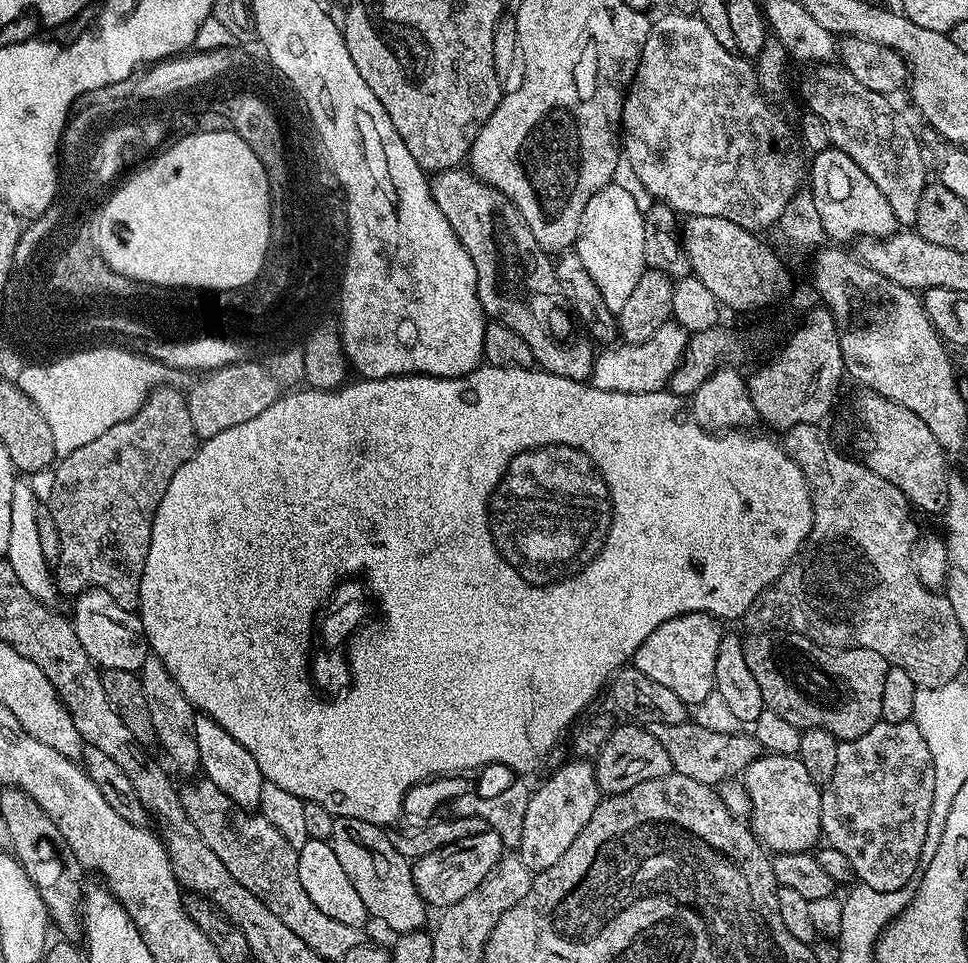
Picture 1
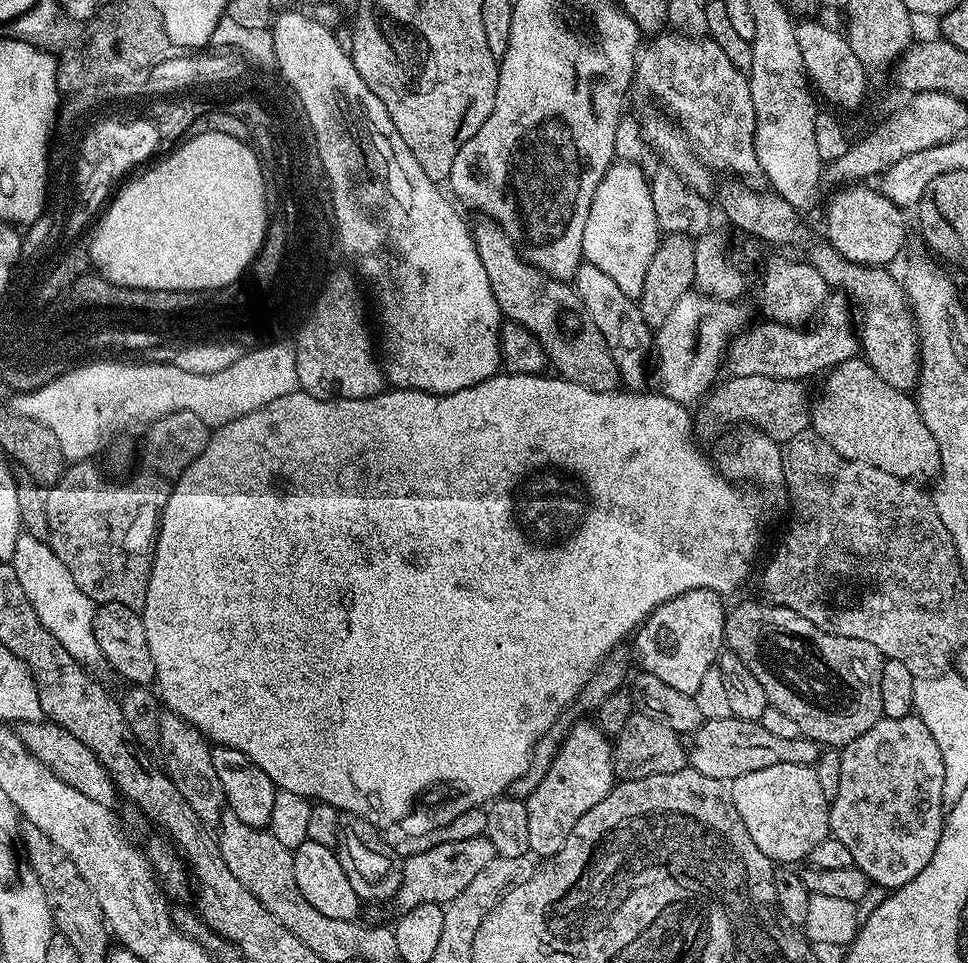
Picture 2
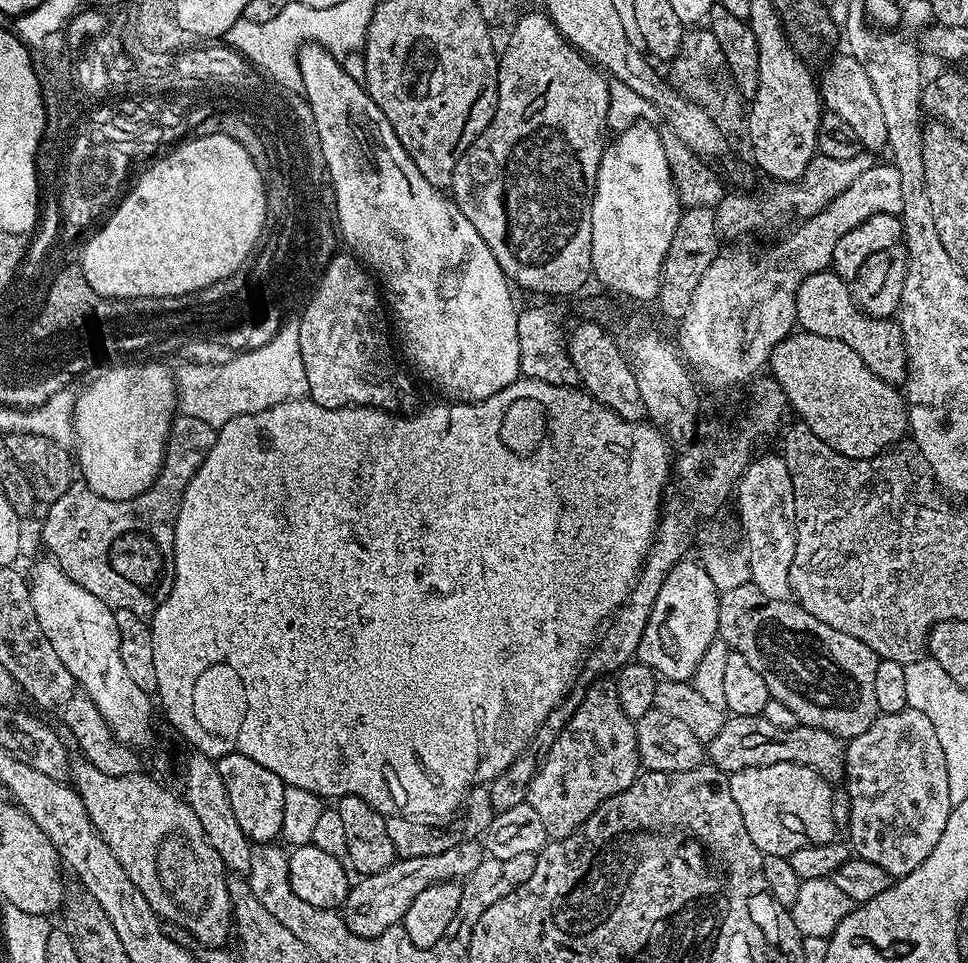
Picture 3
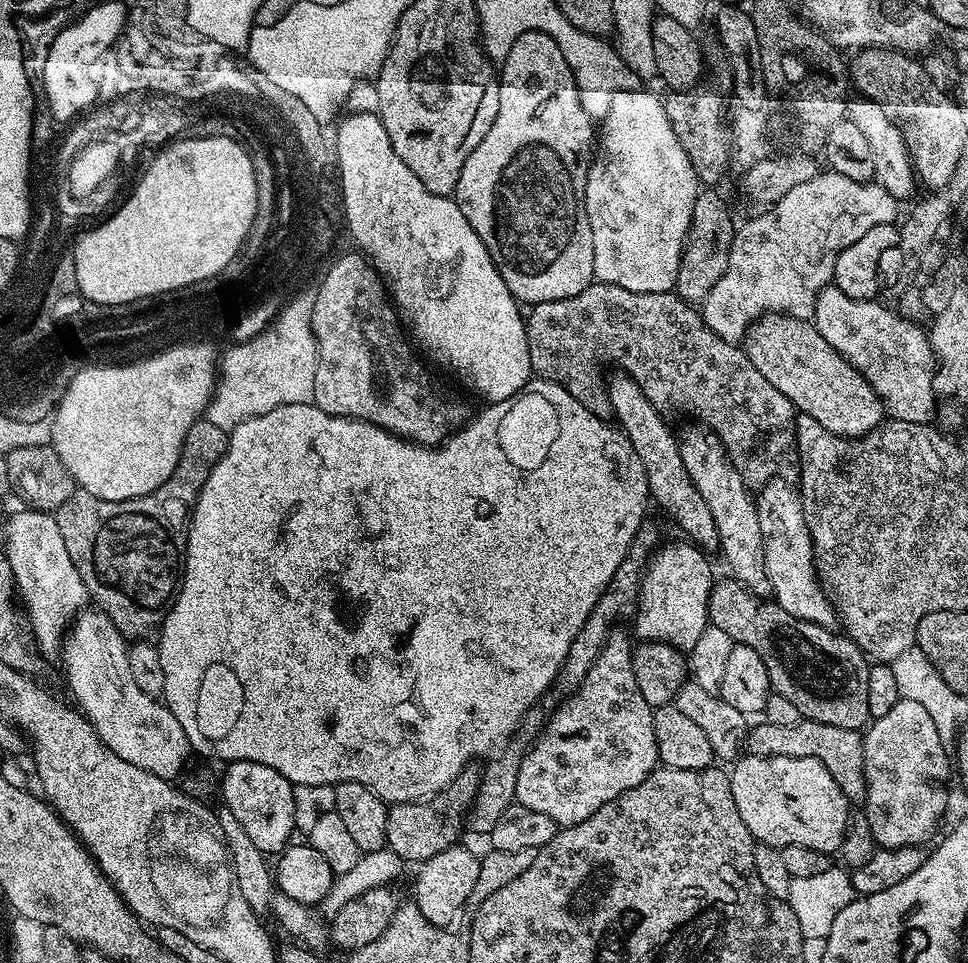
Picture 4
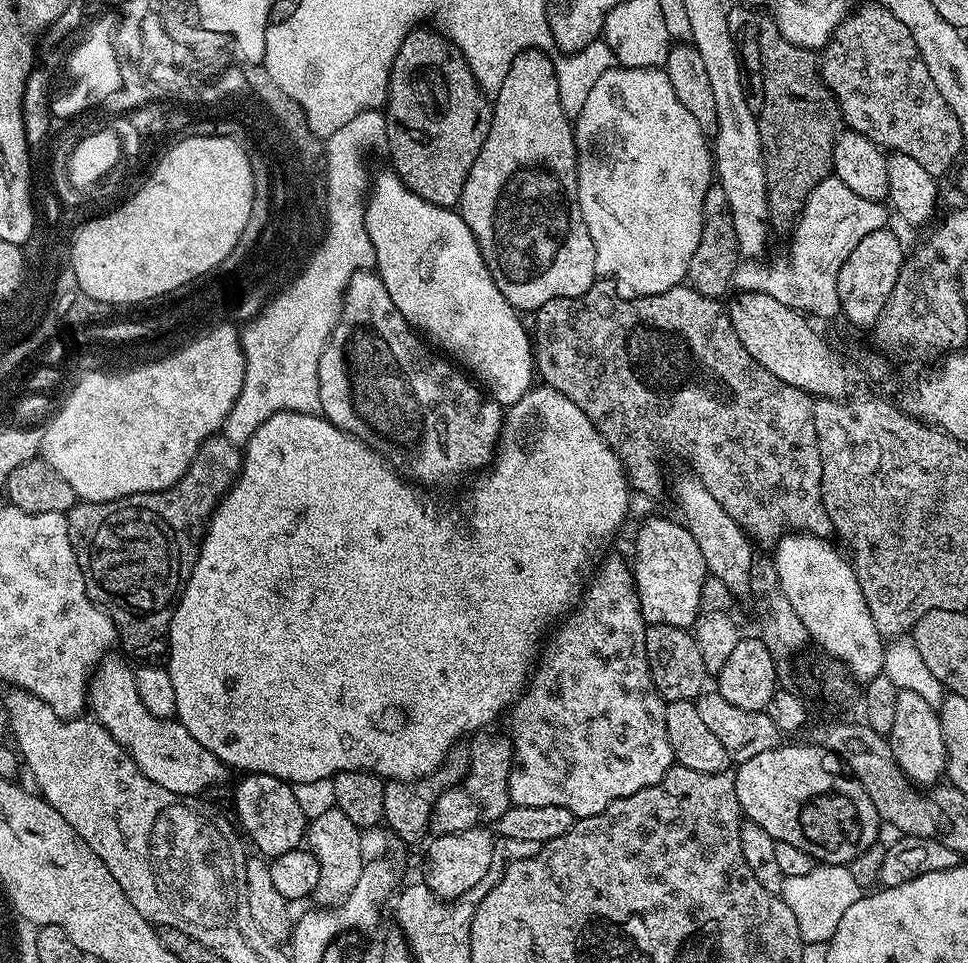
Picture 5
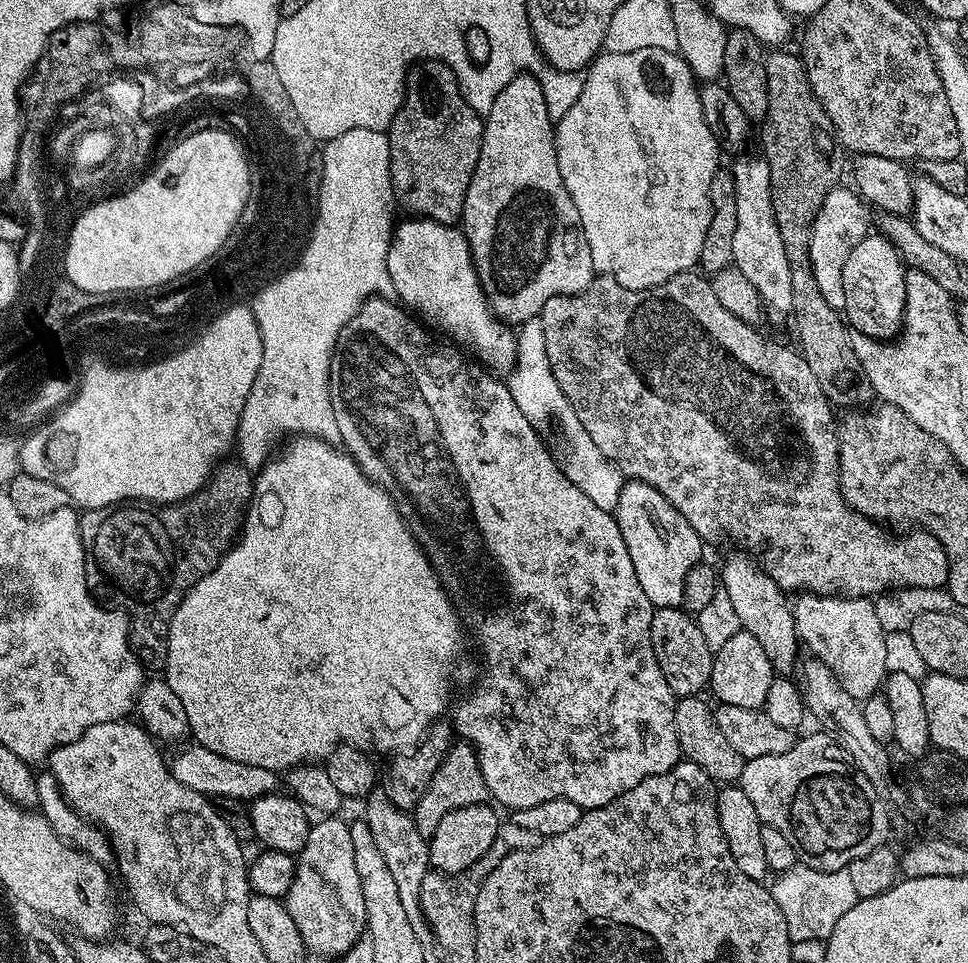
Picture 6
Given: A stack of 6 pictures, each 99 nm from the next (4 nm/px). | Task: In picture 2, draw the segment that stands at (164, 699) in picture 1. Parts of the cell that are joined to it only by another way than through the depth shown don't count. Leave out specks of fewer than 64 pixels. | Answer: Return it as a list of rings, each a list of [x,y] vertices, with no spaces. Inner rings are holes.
[[[164,710],[160,714],[161,742],[159,751],[164,754],[162,759],[163,767],[168,777],[178,786],[182,798],[190,802],[194,814],[202,818],[202,822],[209,826],[216,826],[220,823],[220,816],[226,810],[224,798],[224,787],[214,770],[214,761],[210,759],[212,748],[209,741],[196,729],[186,718],[178,714]]]

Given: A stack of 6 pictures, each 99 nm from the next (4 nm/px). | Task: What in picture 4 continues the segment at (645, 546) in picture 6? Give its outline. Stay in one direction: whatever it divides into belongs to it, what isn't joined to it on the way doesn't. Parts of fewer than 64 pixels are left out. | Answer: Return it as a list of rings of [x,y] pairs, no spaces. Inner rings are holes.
[[[679,539],[673,544],[661,543],[652,553],[644,581],[640,584],[640,598],[634,621],[641,641],[667,644],[669,648],[687,654],[692,651],[694,642],[698,642],[702,630],[708,628],[708,603],[714,575],[704,557],[707,555],[687,539]]]

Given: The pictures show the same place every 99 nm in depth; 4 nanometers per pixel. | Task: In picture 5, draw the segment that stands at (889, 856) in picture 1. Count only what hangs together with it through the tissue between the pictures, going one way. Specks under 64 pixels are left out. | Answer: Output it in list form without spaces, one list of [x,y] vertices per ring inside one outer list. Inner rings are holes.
[[[900,689],[894,726],[888,732],[886,739],[892,747],[892,753],[898,762],[898,766],[907,774],[913,784],[917,786],[932,786],[945,775],[948,767],[948,755],[946,754],[946,744],[942,738],[940,714],[930,702],[926,702],[926,698],[922,698],[922,694],[914,694],[914,690]]]

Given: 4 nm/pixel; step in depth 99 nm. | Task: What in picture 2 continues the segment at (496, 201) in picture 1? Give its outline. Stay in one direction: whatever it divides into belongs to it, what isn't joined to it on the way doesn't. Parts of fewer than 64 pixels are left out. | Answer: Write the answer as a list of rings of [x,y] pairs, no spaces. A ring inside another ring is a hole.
[[[487,218],[477,219],[472,228],[478,256],[486,266],[490,278],[490,288],[500,306],[501,317],[513,324],[526,326],[538,338],[544,352],[548,355],[549,365],[563,379],[586,386],[595,392],[614,392],[621,387],[622,381],[618,366],[606,346],[606,338],[586,316],[586,306],[578,298],[575,287],[563,280],[556,280],[527,264],[518,251],[516,241],[512,240],[498,222]]]

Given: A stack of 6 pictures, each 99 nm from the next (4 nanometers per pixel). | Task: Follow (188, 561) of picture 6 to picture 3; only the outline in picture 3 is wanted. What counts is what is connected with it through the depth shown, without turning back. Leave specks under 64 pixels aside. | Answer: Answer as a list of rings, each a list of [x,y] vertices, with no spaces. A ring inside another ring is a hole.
[[[177,415],[172,421],[172,429],[168,431],[168,444],[164,448],[160,473],[150,488],[129,500],[107,500],[94,494],[88,484],[74,482],[62,498],[47,505],[48,513],[40,528],[40,536],[48,547],[47,555],[71,580],[78,582],[78,586],[90,590],[94,598],[102,598],[102,602],[112,609],[121,608],[145,618],[151,617],[158,606],[166,602],[174,582],[174,530],[180,500],[186,486],[190,486],[190,478],[194,478],[202,462],[206,462],[206,454],[210,454],[216,434],[217,429],[199,418]]]

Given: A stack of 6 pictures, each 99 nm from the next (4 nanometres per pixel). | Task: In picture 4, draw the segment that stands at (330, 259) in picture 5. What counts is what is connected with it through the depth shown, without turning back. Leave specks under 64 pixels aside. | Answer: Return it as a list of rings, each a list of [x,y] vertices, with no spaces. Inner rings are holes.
[[[293,302],[293,303],[294,304],[290,305],[289,308],[286,309],[285,312],[282,313],[281,316],[278,317],[277,320],[274,321],[273,324],[269,326],[269,328],[262,329],[261,332],[257,334],[257,336],[252,336],[249,338],[249,340],[241,339],[239,342],[236,342],[236,343],[241,342],[241,344],[236,344],[233,346],[233,348],[226,349],[225,352],[222,352],[222,355],[219,357],[218,379],[216,382],[216,387],[212,394],[212,399],[209,400],[208,402],[208,407],[206,409],[206,419],[209,420],[210,422],[214,422],[214,426],[218,426],[219,428],[221,428],[222,431],[231,433],[232,429],[237,428],[237,426],[239,426],[239,424],[241,424],[242,422],[246,422],[247,420],[249,420],[250,418],[254,418],[258,414],[266,414],[267,412],[269,412],[270,410],[274,410],[278,406],[286,406],[287,404],[310,404],[312,403],[312,399],[314,398],[314,370],[316,369],[316,335],[312,333],[312,313],[307,303],[304,303],[304,302]]]

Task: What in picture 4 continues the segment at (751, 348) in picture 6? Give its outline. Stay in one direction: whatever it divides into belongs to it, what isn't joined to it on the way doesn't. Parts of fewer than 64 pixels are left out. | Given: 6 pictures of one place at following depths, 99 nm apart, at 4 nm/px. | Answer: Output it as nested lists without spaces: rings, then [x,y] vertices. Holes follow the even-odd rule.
[[[593,282],[582,294],[574,294],[574,298],[531,305],[524,329],[533,373],[541,380],[562,386],[566,394],[582,401],[596,416],[613,415],[605,377],[600,377],[600,364],[616,364],[612,366],[632,378],[652,404],[673,404],[678,411],[689,412],[692,415],[689,417],[713,428],[745,484],[767,485],[783,473],[780,471],[791,460],[793,463],[798,413],[790,398],[786,398],[782,390],[774,390],[774,386],[754,370],[754,362],[750,362],[743,347],[714,334],[714,330],[704,325],[703,315],[675,291],[631,292],[622,286]]]

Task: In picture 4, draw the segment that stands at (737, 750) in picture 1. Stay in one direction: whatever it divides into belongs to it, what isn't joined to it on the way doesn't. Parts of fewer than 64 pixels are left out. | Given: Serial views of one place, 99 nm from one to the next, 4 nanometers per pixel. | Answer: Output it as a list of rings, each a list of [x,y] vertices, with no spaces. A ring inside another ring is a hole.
[[[798,718],[794,726],[774,726],[767,722],[753,723],[746,737],[746,752],[749,756],[781,756],[782,758],[814,758],[830,770],[830,776],[850,802],[863,801],[864,787],[864,742],[857,730],[842,730],[842,726],[826,726],[826,722],[814,722]]]

